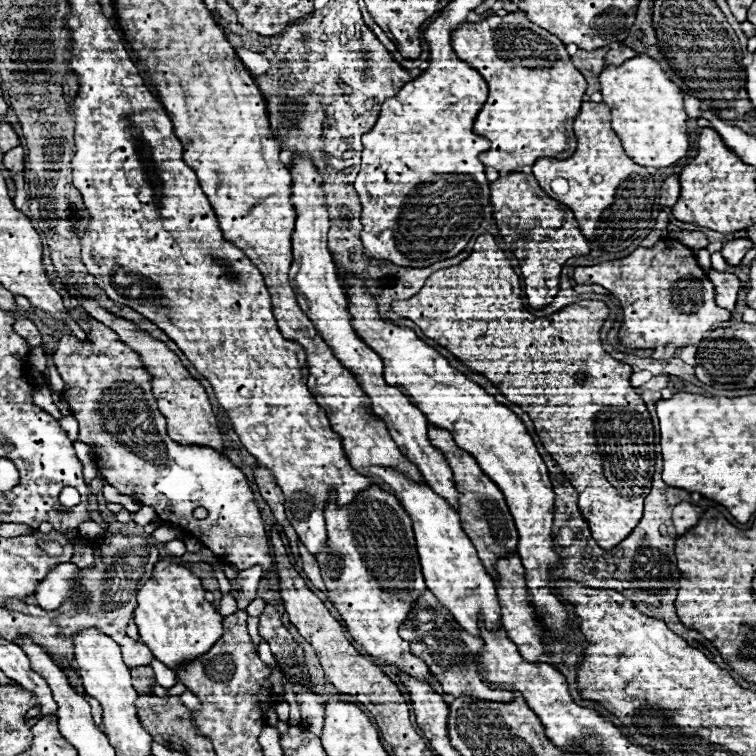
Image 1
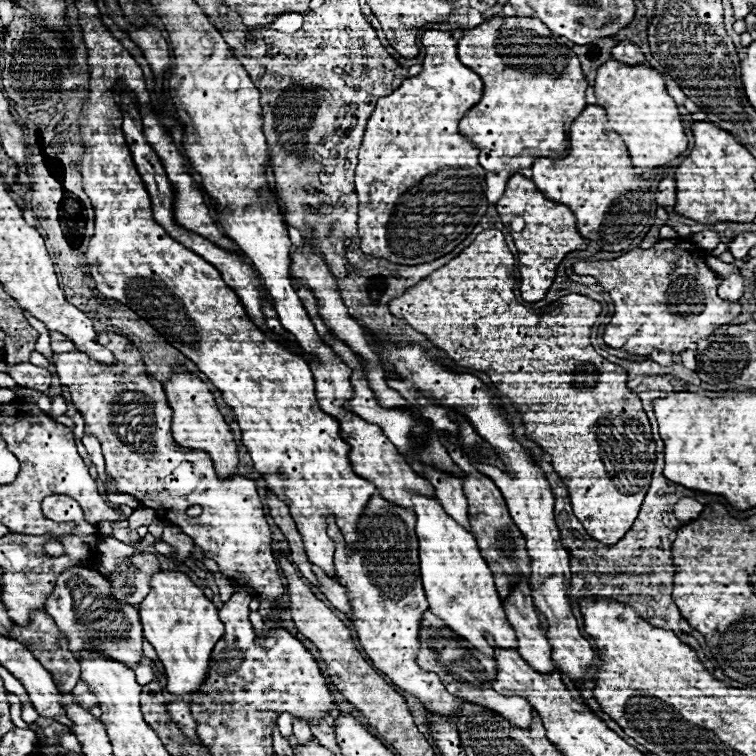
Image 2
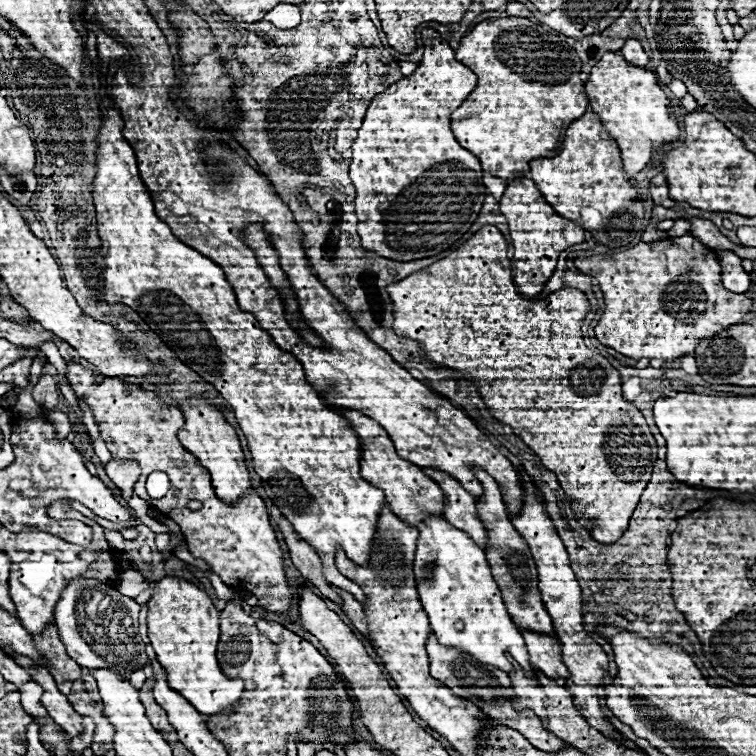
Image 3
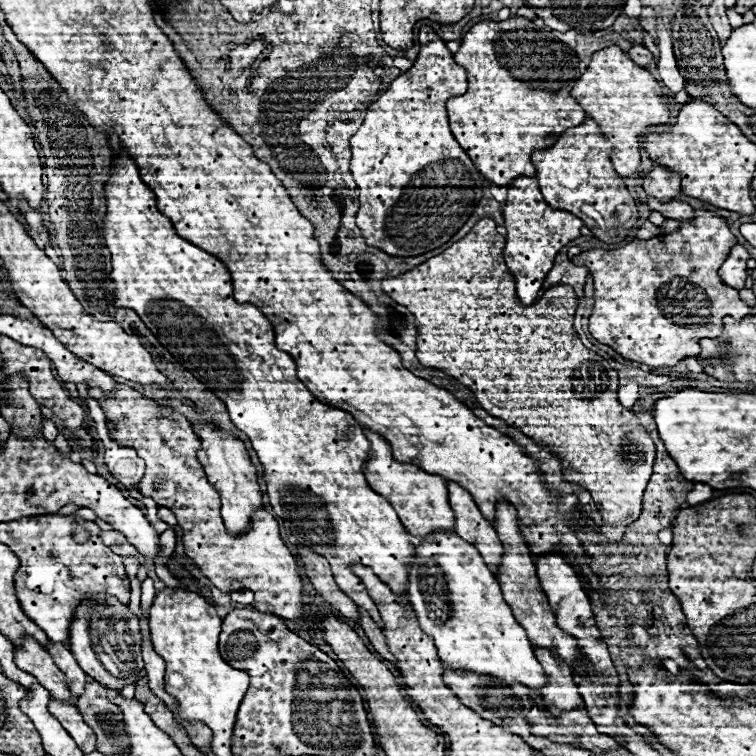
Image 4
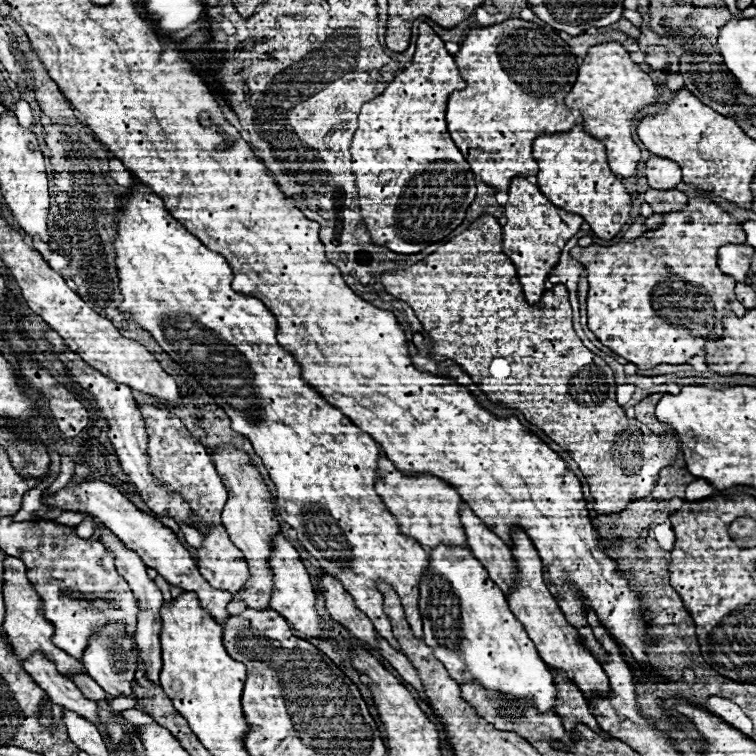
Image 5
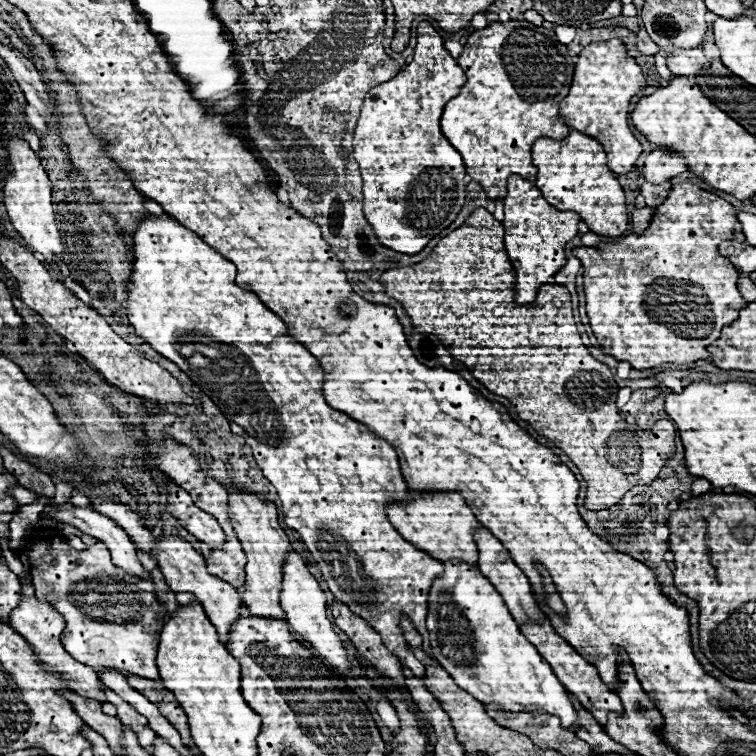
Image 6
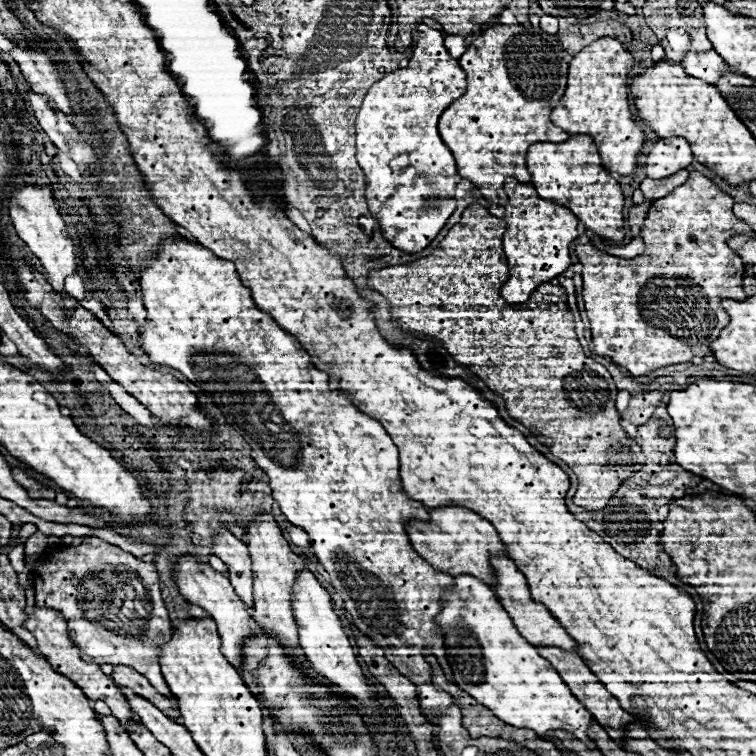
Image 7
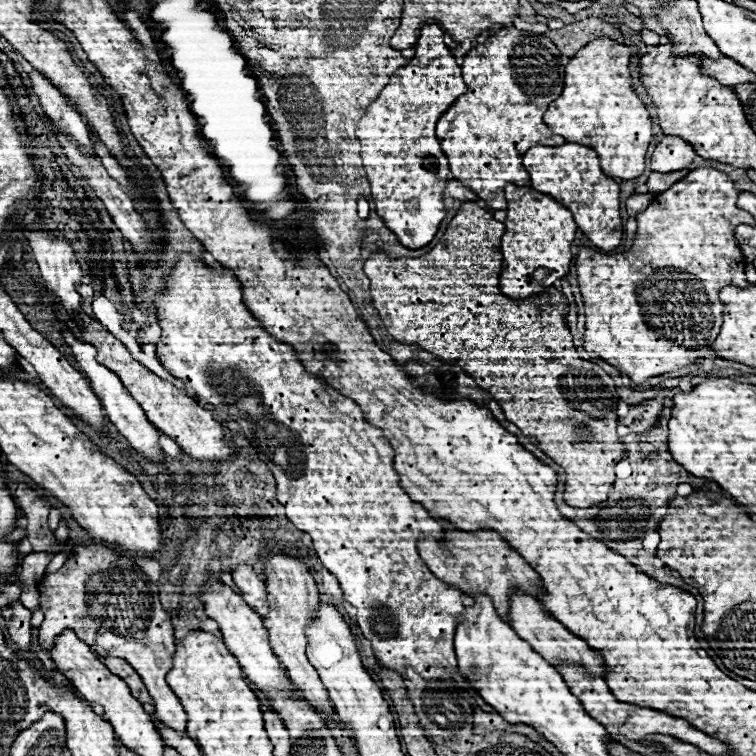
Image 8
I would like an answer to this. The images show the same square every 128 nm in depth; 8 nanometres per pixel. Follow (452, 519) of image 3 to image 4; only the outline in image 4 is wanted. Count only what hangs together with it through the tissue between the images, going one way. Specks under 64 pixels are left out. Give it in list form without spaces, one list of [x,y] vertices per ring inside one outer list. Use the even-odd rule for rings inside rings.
[[[448,482],[448,492],[450,492],[450,506],[456,518],[456,534],[462,536],[466,542],[470,542],[484,558],[490,572],[496,574],[504,550],[494,526],[488,524],[484,516],[480,516],[480,510],[476,508],[472,496],[468,496],[468,492],[464,492],[458,484]]]

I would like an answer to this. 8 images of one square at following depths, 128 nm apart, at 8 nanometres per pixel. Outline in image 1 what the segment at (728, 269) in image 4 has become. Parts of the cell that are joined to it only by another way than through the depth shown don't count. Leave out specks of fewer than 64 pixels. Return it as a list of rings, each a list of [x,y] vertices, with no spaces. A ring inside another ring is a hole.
[[[712,280],[714,288],[716,288],[716,302],[722,308],[734,310],[736,304],[736,296],[740,290],[740,280]]]

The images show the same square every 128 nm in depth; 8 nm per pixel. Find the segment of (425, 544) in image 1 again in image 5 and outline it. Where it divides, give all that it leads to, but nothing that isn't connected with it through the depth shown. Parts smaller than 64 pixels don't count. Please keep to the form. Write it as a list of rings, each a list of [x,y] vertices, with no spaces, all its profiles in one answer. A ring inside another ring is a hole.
[[[432,548],[430,550],[430,574],[420,580],[420,612],[424,622],[424,642],[432,648],[434,658],[438,658],[450,676],[458,684],[478,680],[486,690],[500,694],[512,694],[520,698],[532,698],[538,712],[554,712],[556,708],[556,684],[548,666],[540,660],[536,646],[528,640],[524,626],[512,616],[506,596],[488,578],[488,572],[472,556],[468,548]]]

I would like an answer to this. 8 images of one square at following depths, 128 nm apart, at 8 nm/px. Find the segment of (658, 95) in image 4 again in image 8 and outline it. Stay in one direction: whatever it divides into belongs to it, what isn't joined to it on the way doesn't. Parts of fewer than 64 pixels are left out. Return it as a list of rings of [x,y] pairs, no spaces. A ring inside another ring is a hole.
[[[612,38],[588,42],[574,58],[570,58],[564,76],[564,90],[544,114],[544,122],[552,132],[564,136],[566,142],[594,148],[602,160],[604,174],[622,180],[642,176],[646,150],[652,140],[650,114],[634,92],[628,60],[630,48],[616,44]]]

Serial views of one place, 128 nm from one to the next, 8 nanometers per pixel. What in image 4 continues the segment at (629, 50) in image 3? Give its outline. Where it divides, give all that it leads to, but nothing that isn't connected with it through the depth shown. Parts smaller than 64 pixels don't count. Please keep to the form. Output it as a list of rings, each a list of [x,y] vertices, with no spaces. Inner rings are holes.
[[[634,44],[632,50],[628,52],[628,56],[630,56],[638,66],[648,66],[648,64],[654,64],[654,62],[656,62],[654,54],[652,54],[646,46],[642,46],[642,44]]]

